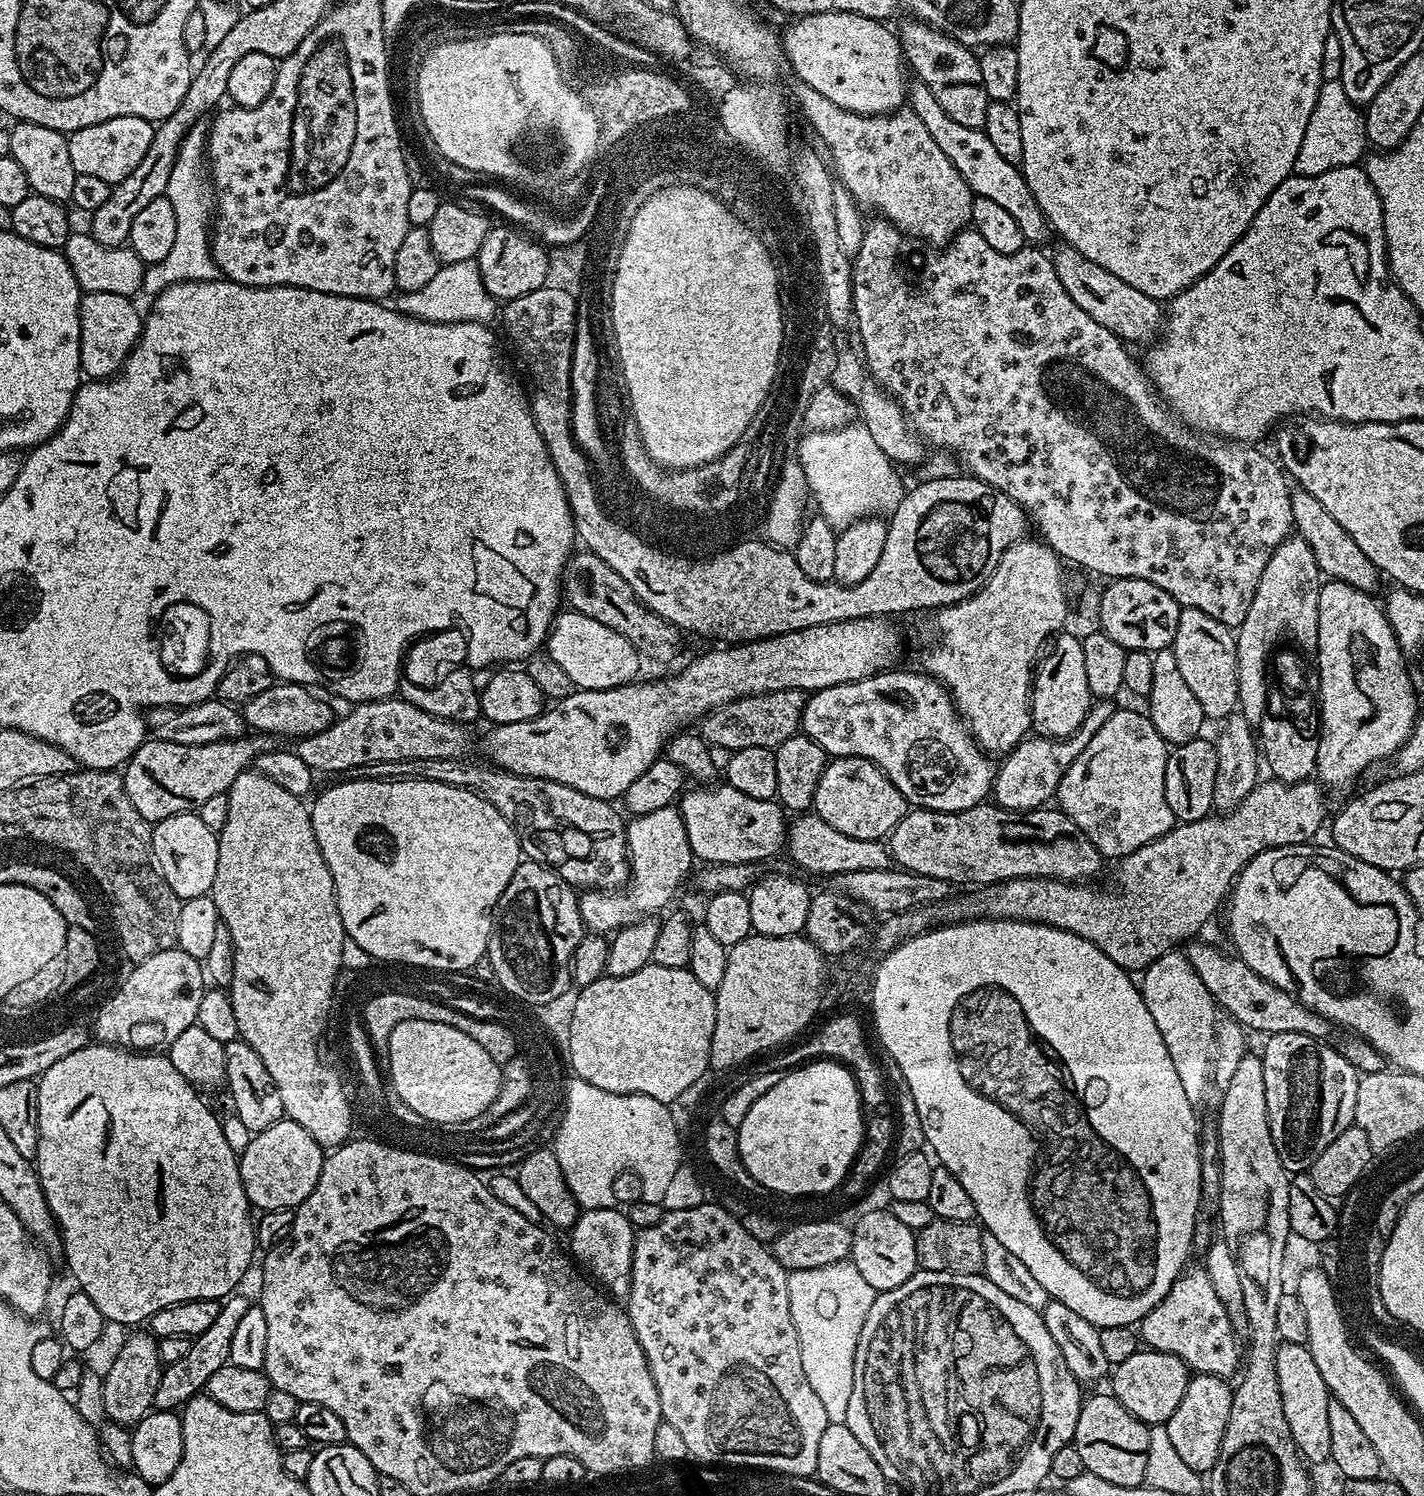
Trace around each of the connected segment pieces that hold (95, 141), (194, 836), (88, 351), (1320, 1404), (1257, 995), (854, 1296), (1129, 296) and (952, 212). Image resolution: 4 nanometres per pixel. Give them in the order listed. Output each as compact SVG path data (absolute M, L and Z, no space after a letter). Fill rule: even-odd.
M133 116L110 118L94 126L82 126L82 130L67 133L70 163L76 174L90 174L102 178L102 182L107 184L117 184L138 167L138 162L142 162L146 150L150 150L150 138L154 138L155 133L153 121Z
M183 812L157 820L152 830L152 858L180 901L209 895L214 886L214 874L218 874L217 833L211 832L196 812Z
M88 293L80 298L80 370L88 380L106 380L115 376L138 342L142 312L122 294Z
M1281 1343L1276 1350L1278 1388L1281 1391L1282 1412L1289 1423L1290 1434L1301 1457L1309 1465L1332 1459L1330 1446L1330 1402L1332 1397L1322 1382L1310 1350L1303 1344Z
M1200 942L1189 943L1186 948L1188 961L1194 966L1194 974L1202 978L1202 986L1210 990L1217 1005L1241 1028L1249 1033L1264 1032L1263 1034L1268 1036L1306 1034L1322 1041L1327 1041L1328 1035L1334 1032L1333 1025L1329 1024L1326 1018L1322 1018L1306 1007L1301 1000L1296 999L1286 990L1274 986L1274 982L1262 978L1250 966L1246 966L1246 962L1239 956L1235 954L1227 956L1222 949L1215 948L1212 944L1196 943Z
M848 1260L789 1272L788 1289L790 1318L794 1318L794 1330L798 1330L798 1346L802 1350L802 1370L806 1370L810 1387L822 1401L828 1423L846 1424L850 1390L854 1390L854 1354L866 1314L870 1314L878 1293Z
M1060 246L1054 252L1052 265L1058 274L1058 282L1062 282L1062 287L1066 289L1066 294L1070 294L1070 298L1074 298L1074 303L1081 310L1086 310L1086 314L1090 314L1098 326L1106 326L1106 330L1121 340L1148 340L1155 332L1157 335L1161 331L1161 301L1142 294L1142 290L1134 290L1134 286L1126 286L1122 278L1110 274L1110 270L1098 266L1098 262L1090 262L1090 258L1078 254L1078 250Z
M799 82L793 85L792 92L809 126L816 131L822 143L828 144L835 179L843 188L850 190L861 209L873 208L876 214L889 220L901 232L932 246L951 244L959 232L971 225L974 197L970 186L966 186L966 178L954 170L954 162L942 154L938 142L934 142L930 130L926 130L926 125L922 123L922 118L918 118L918 114L914 114L911 108L904 106L895 112L885 112L883 116L863 116L834 106L830 98L822 98L822 94L810 86Z

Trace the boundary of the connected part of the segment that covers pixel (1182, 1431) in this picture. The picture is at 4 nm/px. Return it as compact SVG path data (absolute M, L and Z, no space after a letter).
M1193 1375L1186 1386L1186 1394L1182 1394L1182 1402L1178 1402L1178 1410L1174 1410L1168 1419L1171 1445L1183 1462L1199 1474L1210 1473L1219 1458L1223 1435L1230 1419L1233 1389L1225 1377Z

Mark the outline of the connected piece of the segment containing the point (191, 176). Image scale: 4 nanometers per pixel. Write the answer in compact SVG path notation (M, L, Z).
M200 126L188 129L178 150L174 170L166 193L174 206L175 233L170 254L162 262L154 262L144 269L143 291L155 294L183 280L215 280L218 269L210 247L210 225L214 220L214 189L206 175L206 132Z

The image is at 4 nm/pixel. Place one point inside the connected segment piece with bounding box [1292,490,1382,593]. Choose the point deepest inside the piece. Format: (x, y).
(1337, 555)

